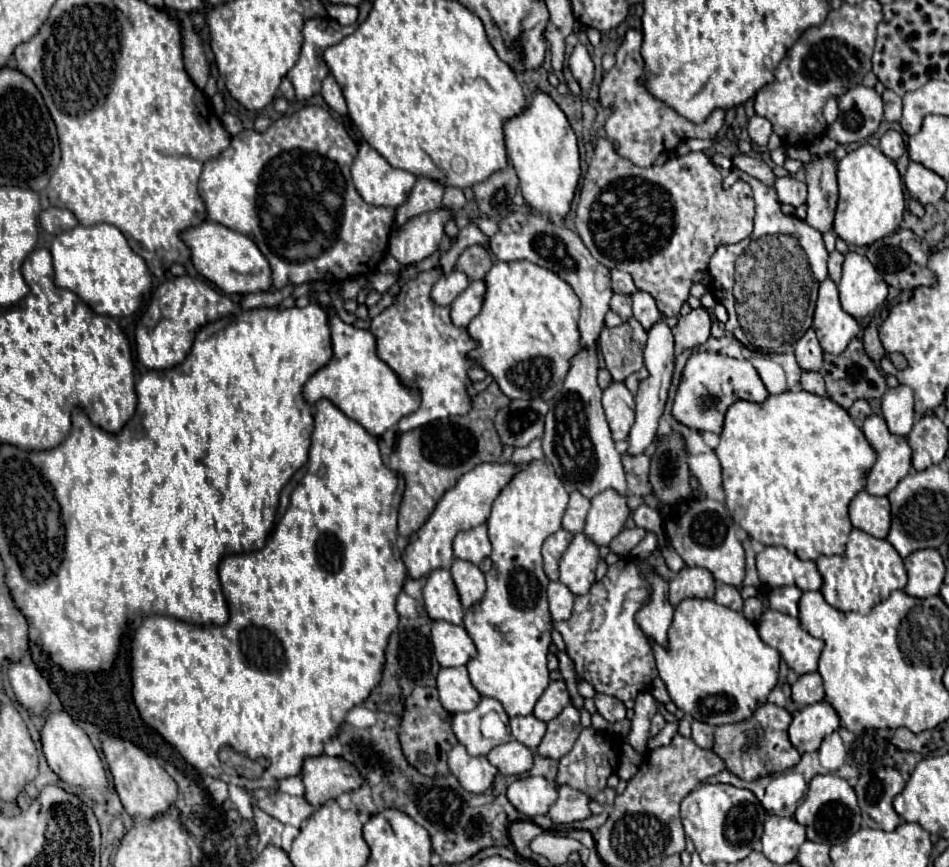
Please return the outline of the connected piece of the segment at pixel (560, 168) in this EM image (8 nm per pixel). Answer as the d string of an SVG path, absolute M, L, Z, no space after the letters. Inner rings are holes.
M532 92L532 104L516 118L504 124L506 152L520 178L520 190L526 204L542 216L566 218L580 180L580 152L564 112L544 92Z

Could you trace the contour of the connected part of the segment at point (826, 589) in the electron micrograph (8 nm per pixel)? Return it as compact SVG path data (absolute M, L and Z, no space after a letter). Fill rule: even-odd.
M858 528L850 532L846 552L842 556L820 556L816 560L816 566L824 578L820 590L822 596L830 606L842 612L868 614L876 602L886 600L890 592L902 590L908 582L904 562L900 554L894 550L894 546L888 540L874 538Z

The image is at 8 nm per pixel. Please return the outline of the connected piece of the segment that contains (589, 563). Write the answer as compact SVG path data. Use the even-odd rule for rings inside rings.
M574 534L574 540L560 560L560 582L576 596L586 594L596 580L598 558L598 546L594 546L586 534Z

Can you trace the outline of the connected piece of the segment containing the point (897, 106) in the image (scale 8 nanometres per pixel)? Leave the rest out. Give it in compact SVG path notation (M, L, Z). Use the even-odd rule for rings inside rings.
M886 90L882 94L884 100L884 118L888 122L898 122L902 116L902 98L896 96L892 90Z

